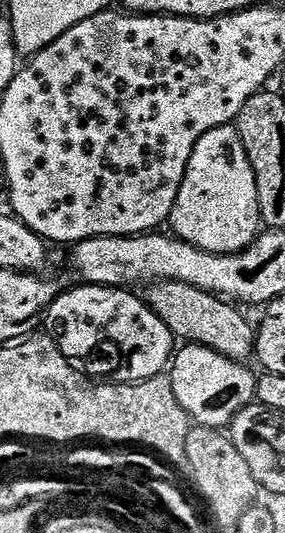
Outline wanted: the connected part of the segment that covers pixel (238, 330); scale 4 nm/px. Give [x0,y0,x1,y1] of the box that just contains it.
[144,279,254,363]

